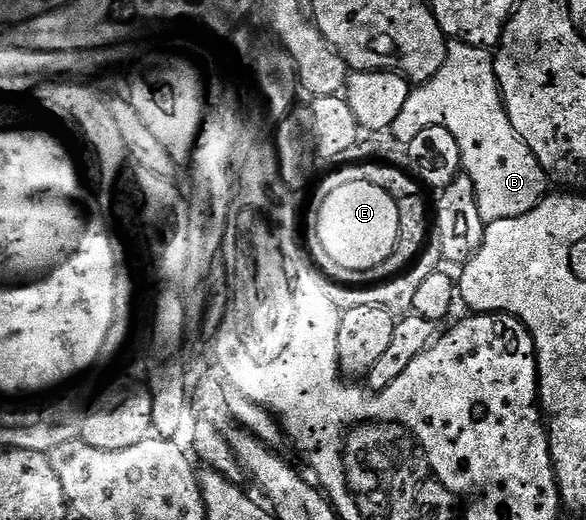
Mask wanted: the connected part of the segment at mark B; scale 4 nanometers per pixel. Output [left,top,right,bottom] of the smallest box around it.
[392,41,548,223]

